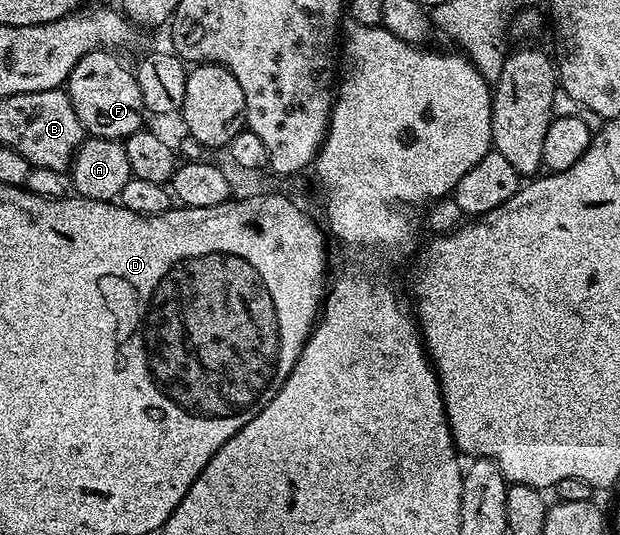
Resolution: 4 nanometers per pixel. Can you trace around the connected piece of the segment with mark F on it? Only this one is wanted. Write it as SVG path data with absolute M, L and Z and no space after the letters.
M101 48L83 56L67 76L65 92L73 103L73 111L77 111L77 119L90 136L118 141L144 128L145 110L134 72L127 70L111 53L114 52Z

